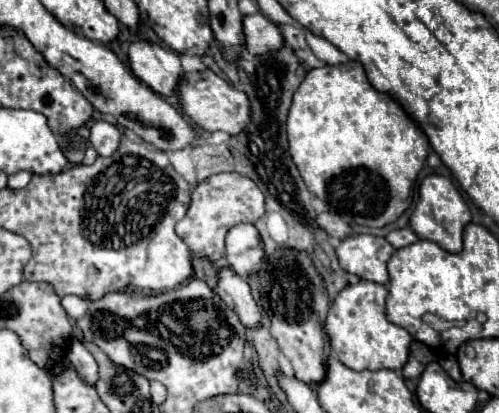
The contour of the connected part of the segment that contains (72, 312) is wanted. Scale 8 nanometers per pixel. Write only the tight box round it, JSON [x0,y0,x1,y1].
[62,296,88,320]

